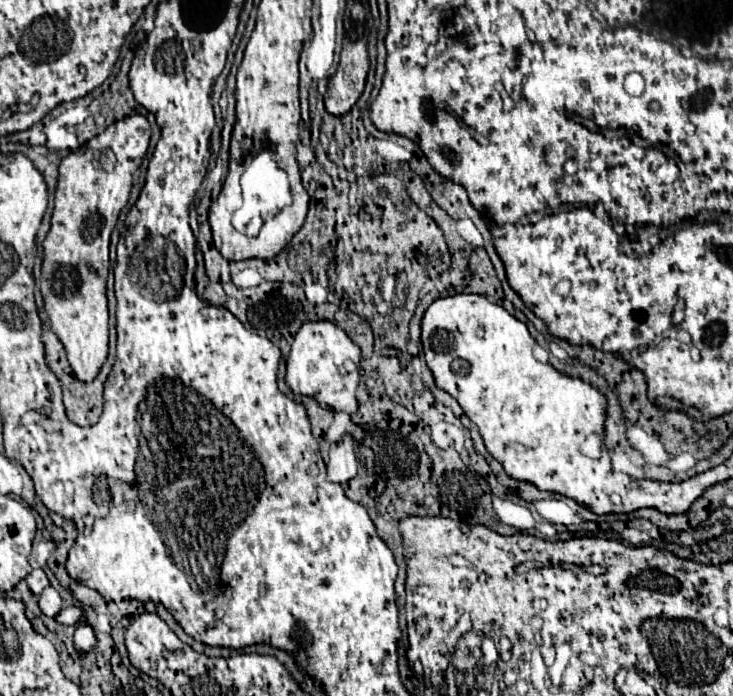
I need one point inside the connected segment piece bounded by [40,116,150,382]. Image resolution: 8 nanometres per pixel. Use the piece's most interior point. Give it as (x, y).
(94, 183)

